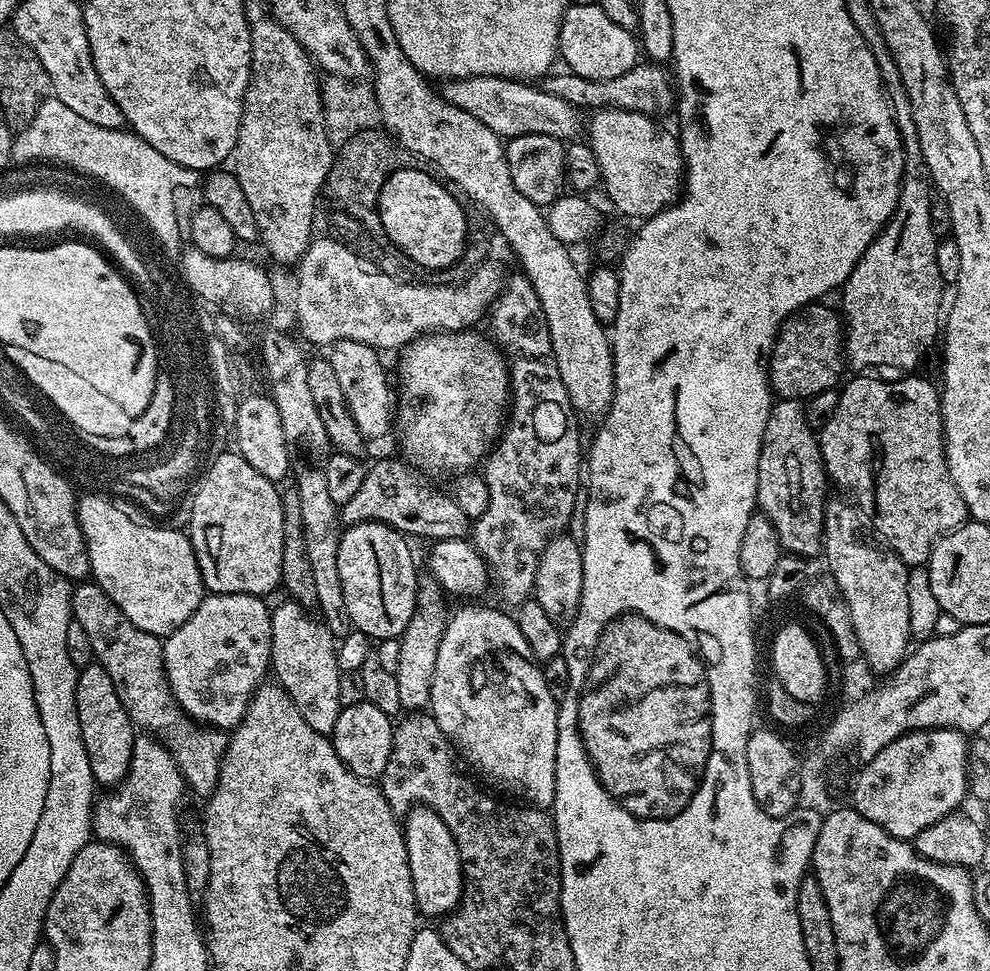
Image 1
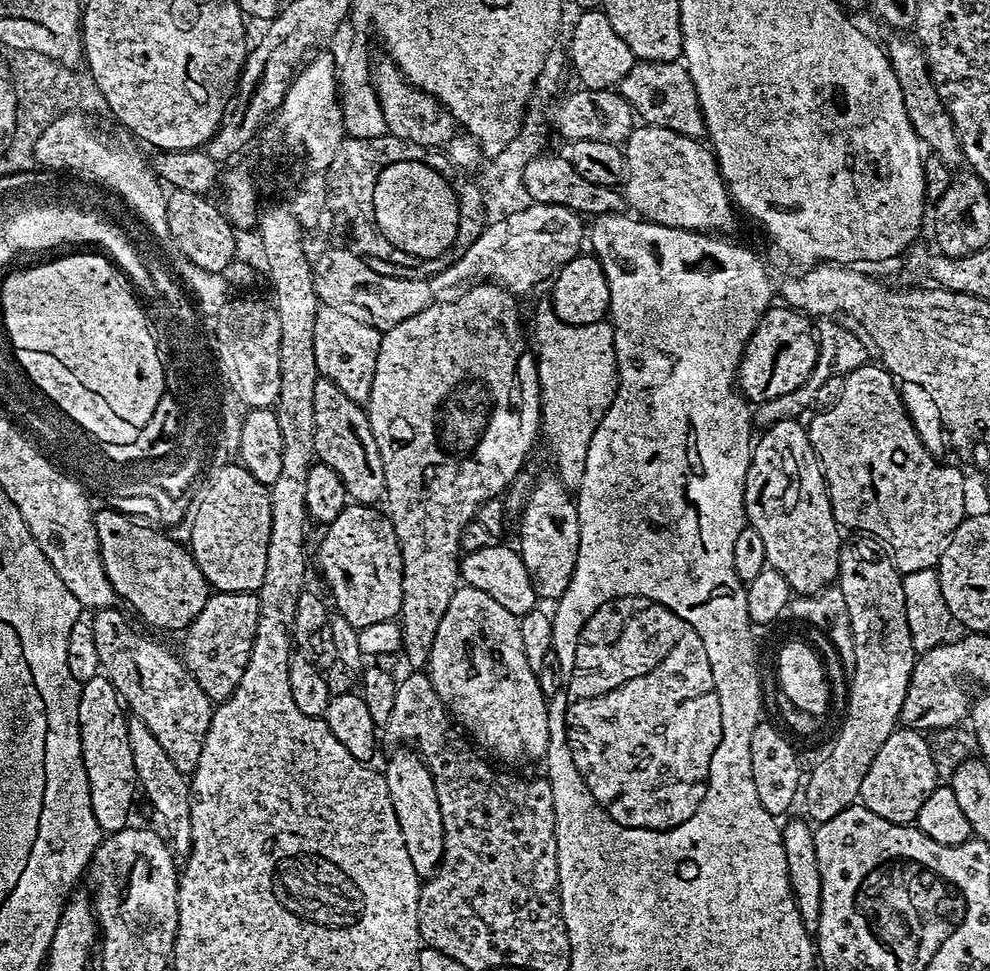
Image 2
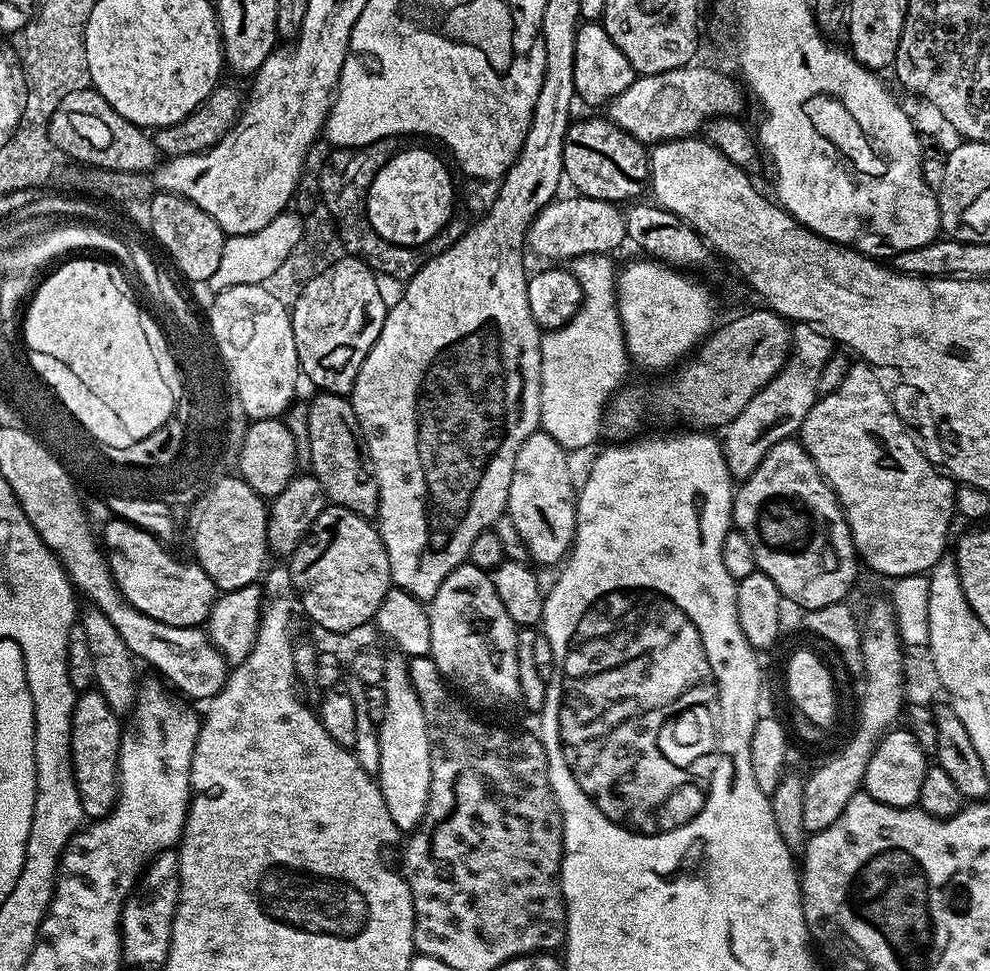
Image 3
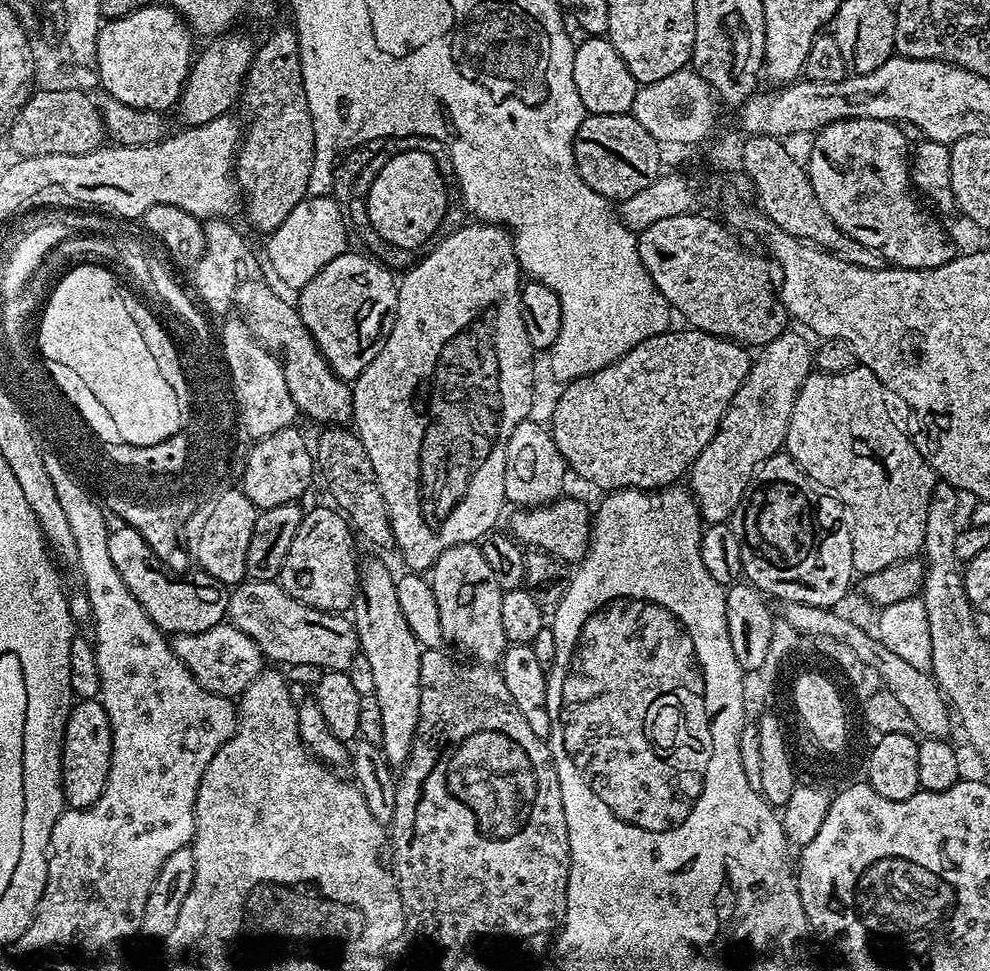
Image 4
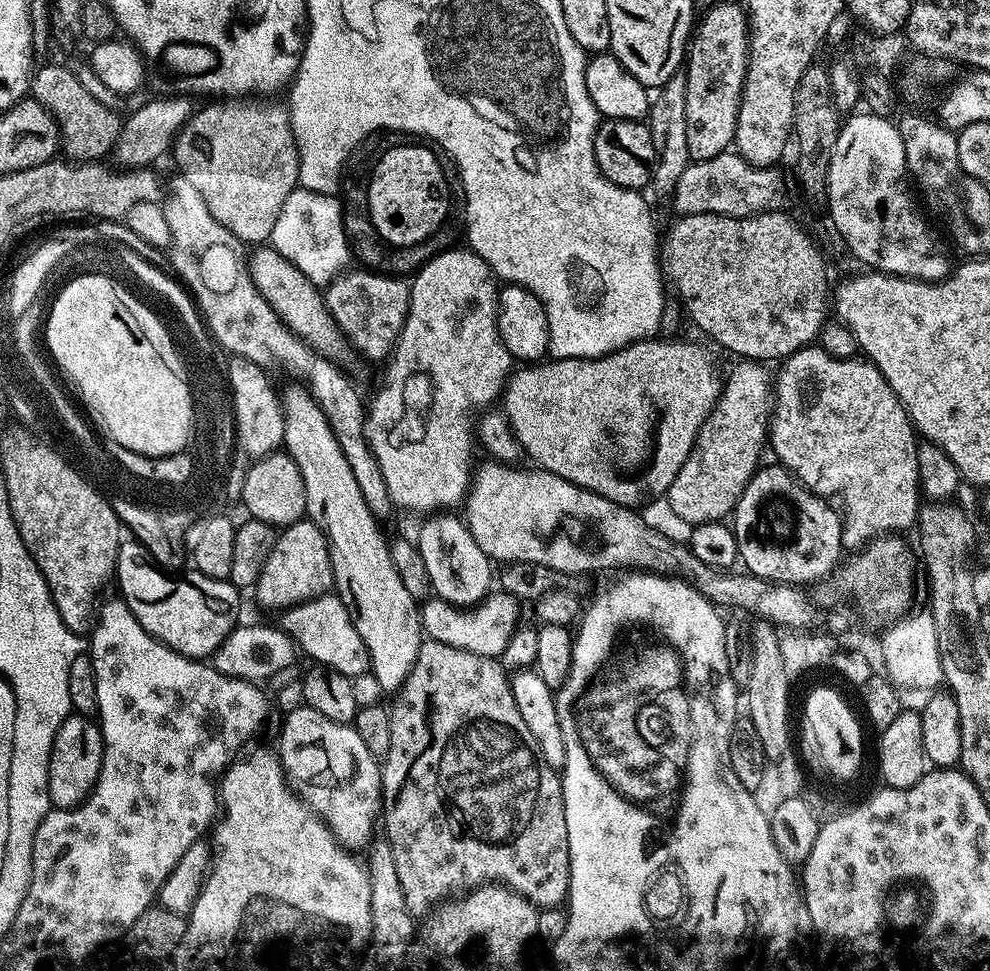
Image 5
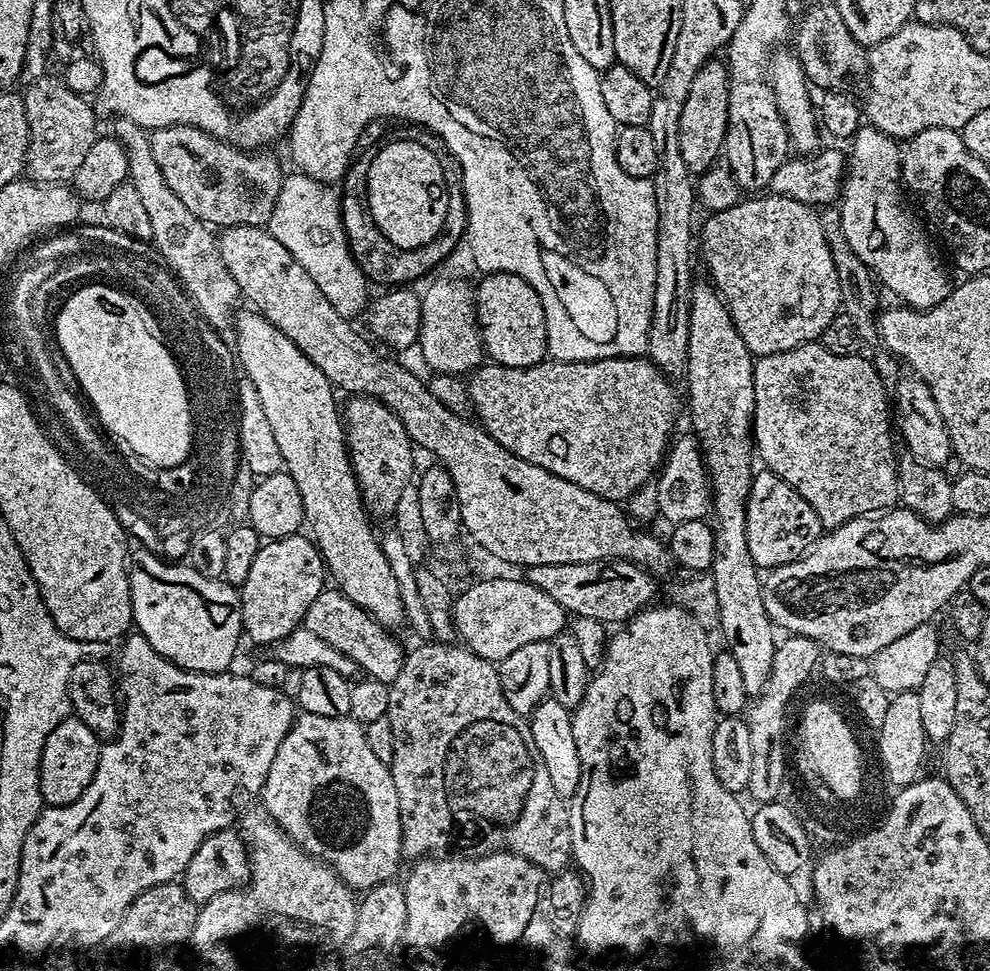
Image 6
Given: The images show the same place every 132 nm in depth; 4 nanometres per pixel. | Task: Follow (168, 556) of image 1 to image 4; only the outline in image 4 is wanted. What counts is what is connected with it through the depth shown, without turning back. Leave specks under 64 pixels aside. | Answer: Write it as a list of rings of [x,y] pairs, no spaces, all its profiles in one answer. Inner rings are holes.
[[[127,526],[113,527],[108,533],[110,558],[122,574],[122,582],[134,594],[137,602],[144,607],[146,614],[165,634],[182,632],[205,632],[221,623],[228,615],[229,593],[225,585],[211,576],[176,576],[173,569],[150,550],[150,546],[138,534],[138,530]]]

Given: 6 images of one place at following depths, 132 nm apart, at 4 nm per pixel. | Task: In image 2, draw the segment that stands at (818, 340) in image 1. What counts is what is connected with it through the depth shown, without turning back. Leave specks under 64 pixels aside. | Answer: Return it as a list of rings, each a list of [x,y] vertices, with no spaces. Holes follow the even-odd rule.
[[[787,306],[776,307],[769,307],[760,317],[736,370],[739,391],[752,402],[773,400],[791,392],[799,393],[800,387],[811,381],[812,372],[816,369],[819,350],[816,345],[817,329],[808,313]]]

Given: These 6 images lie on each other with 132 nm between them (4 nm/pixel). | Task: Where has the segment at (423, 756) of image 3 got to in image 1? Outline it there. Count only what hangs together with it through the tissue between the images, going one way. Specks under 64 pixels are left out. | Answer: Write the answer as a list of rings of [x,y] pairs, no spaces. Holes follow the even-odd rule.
[[[413,804],[408,809],[408,815],[402,820],[402,831],[417,913],[421,917],[448,916],[459,906],[464,890],[465,861],[461,857],[454,834],[446,826],[446,822],[438,818],[436,811],[425,804]]]

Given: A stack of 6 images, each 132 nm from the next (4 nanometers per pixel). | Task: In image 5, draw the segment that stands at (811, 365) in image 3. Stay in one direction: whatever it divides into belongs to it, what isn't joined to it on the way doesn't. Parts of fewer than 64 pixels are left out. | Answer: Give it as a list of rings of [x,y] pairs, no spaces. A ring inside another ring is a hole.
[[[745,360],[735,361],[732,373],[727,373],[723,381],[720,396],[708,420],[702,422],[702,430],[698,430],[698,438],[682,466],[678,470],[678,478],[670,482],[670,490],[666,503],[672,507],[672,512],[680,520],[685,520],[688,526],[697,524],[714,524],[731,517],[736,511],[736,504],[742,498],[750,478],[761,467],[760,455],[766,452],[770,440],[770,417],[774,411],[774,372],[765,361]]]

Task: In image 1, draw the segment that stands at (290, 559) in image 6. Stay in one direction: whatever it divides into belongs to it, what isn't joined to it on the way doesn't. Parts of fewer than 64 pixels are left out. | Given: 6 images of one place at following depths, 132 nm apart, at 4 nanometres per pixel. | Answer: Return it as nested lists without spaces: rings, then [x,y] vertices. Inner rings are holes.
[[[371,520],[361,524],[347,525],[340,533],[338,546],[338,569],[345,594],[346,609],[353,629],[366,634],[369,640],[381,642],[386,639],[397,639],[410,626],[410,618],[416,613],[416,560],[408,549],[409,541],[404,533],[396,531],[388,524],[379,524]]]

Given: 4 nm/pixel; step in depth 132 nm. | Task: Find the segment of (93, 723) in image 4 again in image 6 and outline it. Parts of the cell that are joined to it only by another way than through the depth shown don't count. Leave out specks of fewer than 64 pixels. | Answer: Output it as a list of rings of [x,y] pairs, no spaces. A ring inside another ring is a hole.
[[[74,714],[65,715],[48,728],[46,746],[40,758],[40,798],[47,807],[61,808],[72,804],[90,786],[98,766],[102,741]]]

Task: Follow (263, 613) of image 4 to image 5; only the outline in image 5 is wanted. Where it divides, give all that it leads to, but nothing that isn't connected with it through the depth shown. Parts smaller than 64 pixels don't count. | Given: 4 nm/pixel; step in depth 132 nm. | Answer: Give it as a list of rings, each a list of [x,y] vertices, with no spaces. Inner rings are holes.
[[[329,594],[316,600],[307,600],[304,604],[293,604],[281,616],[284,617],[278,621],[279,627],[312,662],[351,677],[369,671],[366,642],[362,642],[362,634],[358,634],[348,608],[340,601],[339,595]]]

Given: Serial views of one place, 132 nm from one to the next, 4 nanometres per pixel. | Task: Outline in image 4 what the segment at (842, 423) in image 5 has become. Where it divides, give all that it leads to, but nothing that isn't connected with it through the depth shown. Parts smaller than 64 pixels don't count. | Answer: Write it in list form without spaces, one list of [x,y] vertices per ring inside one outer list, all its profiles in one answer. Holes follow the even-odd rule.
[[[857,366],[842,374],[813,370],[800,387],[784,448],[813,484],[835,495],[848,509],[852,525],[852,570],[861,577],[894,566],[900,560],[919,557],[926,538],[926,512],[938,477],[916,444],[896,425],[888,409],[889,393],[884,381],[869,368]]]

